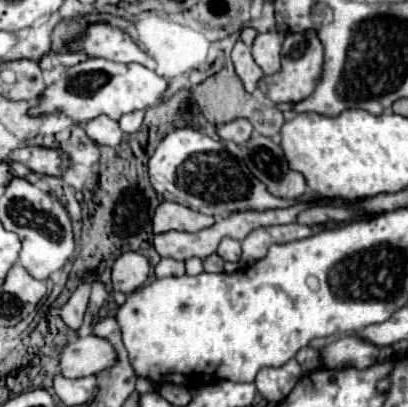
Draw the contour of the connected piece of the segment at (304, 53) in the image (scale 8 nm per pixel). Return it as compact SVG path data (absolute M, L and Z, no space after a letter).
M314 30L302 32L302 34L288 34L282 46L282 68L274 76L264 76L260 80L260 90L276 104L280 102L300 102L308 98L322 74L322 44Z

